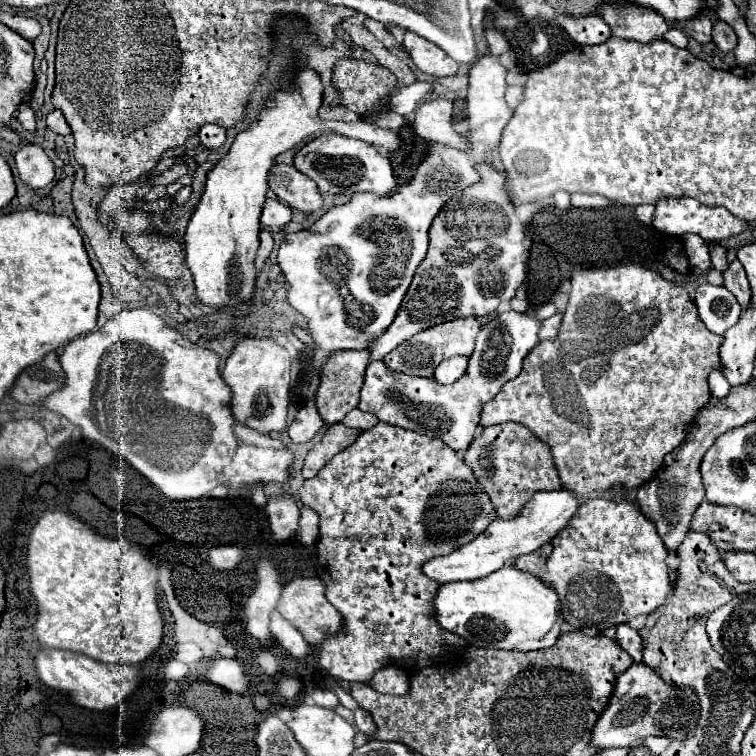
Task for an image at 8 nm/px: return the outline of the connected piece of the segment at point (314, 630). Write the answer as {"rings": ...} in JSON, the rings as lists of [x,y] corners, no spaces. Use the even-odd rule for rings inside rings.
{"rings":[[[295,578],[285,588],[277,602],[277,612],[291,622],[309,644],[319,644],[327,634],[335,634],[341,626],[341,614],[327,602],[325,584],[321,578]]]}

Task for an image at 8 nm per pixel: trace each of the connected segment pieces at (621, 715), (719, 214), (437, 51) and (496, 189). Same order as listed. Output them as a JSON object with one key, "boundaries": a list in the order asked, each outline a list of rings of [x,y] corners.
{"boundaries":[[[[631,664],[615,680],[615,692],[591,730],[591,746],[599,750],[623,748],[631,746],[637,738],[665,736],[665,726],[695,726],[697,712],[691,708],[693,702],[695,696],[687,688],[673,690],[649,666]]],[[[667,198],[667,200],[659,200],[655,202],[655,212],[653,212],[653,226],[667,236],[683,236],[683,234],[697,234],[707,242],[723,242],[729,236],[741,234],[743,230],[747,230],[747,222],[737,220],[737,216],[731,216],[725,208],[711,208],[705,204],[699,204],[697,200],[691,198]]],[[[405,32],[403,46],[411,56],[411,60],[415,62],[415,66],[425,74],[443,78],[443,76],[455,76],[455,72],[459,70],[459,64],[451,60],[439,46],[431,44],[429,40],[413,32]]],[[[489,164],[475,168],[481,180],[451,196],[447,206],[435,216],[429,232],[429,252],[419,264],[411,288],[403,298],[395,322],[369,344],[371,360],[383,360],[401,342],[429,326],[461,316],[485,316],[515,296],[527,272],[527,250],[523,246],[525,228],[515,218],[513,204],[503,188],[503,176]]]]}

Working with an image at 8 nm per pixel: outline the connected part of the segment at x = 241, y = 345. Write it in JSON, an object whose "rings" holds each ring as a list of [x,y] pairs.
{"rings":[[[251,336],[237,342],[227,364],[223,368],[223,380],[233,390],[231,410],[237,422],[247,424],[263,434],[279,432],[285,428],[285,416],[289,406],[289,384],[291,384],[291,356],[271,336]]]}

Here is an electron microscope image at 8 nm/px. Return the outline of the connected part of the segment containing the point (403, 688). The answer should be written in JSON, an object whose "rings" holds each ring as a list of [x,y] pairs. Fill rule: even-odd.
{"rings":[[[385,666],[383,670],[379,670],[369,686],[375,690],[375,692],[381,692],[381,694],[399,694],[399,696],[405,696],[405,692],[409,692],[409,680],[405,678],[405,672],[401,672],[399,668],[395,666]]]}

